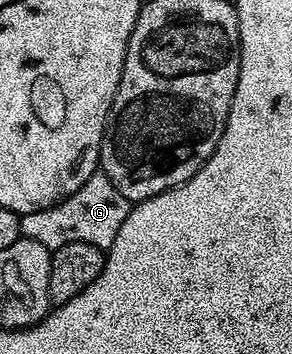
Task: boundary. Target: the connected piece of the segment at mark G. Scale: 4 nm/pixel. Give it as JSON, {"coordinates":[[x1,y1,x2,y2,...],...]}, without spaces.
{"coordinates":[[97,172,89,176,78,192,66,196,58,204,20,215,20,232,23,237,51,251,62,248,62,244,81,242,94,244,106,252,114,244,114,236,118,236,118,228,122,228,122,220,126,220,129,209,128,198,122,196,118,188,114,188,112,181,103,172]]}

